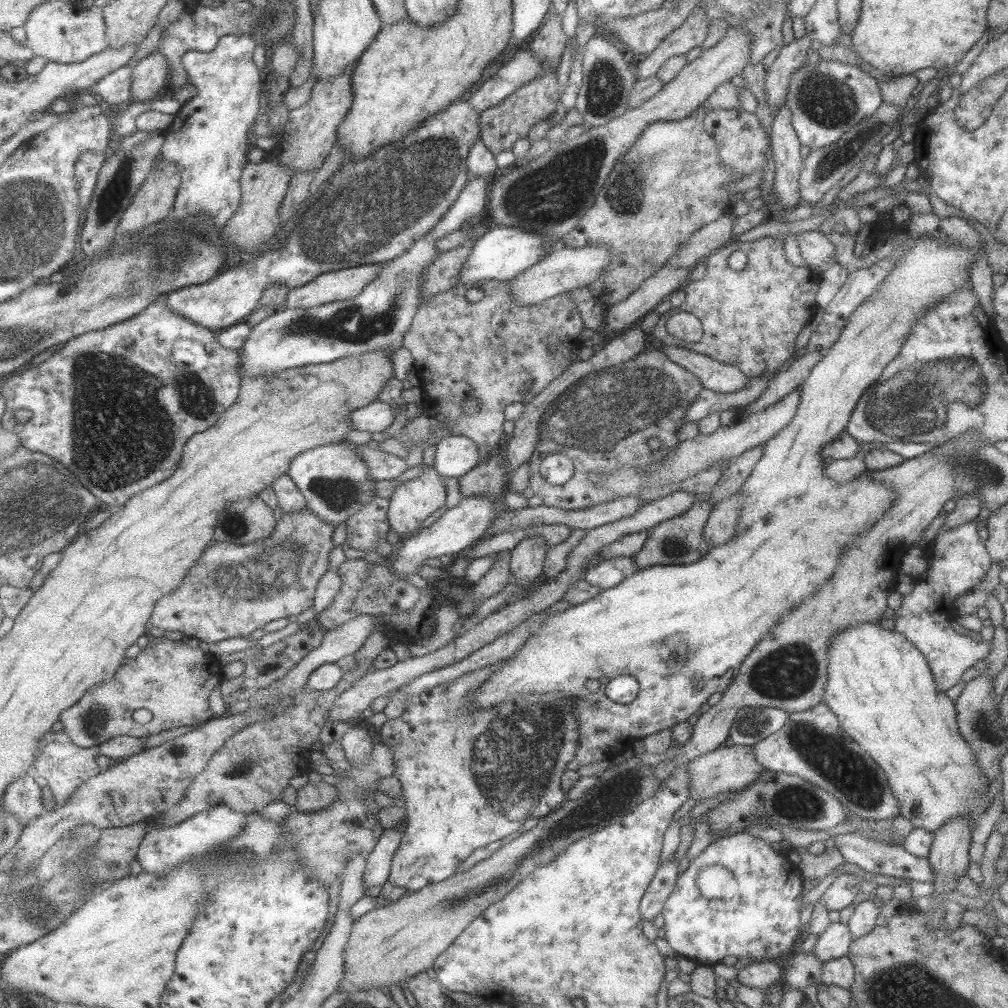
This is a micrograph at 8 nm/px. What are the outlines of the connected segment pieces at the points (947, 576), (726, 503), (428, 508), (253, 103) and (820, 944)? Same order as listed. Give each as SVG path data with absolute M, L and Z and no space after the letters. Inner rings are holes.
M971 521L951 530L940 528L935 539L925 549L927 569L917 576L917 580L925 581L914 584L912 591L904 594L899 607L894 609L895 624L892 631L904 636L923 654L937 690L940 691L959 684L965 670L974 662L982 660L989 650L989 643L965 638L953 630L950 624L957 615L954 610L955 599L974 591L992 565L977 530L977 524Z
M739 491L714 504L703 527L703 540L707 546L715 547L731 540L740 516L740 506L742 496Z
M436 446L423 448L422 463L425 466L424 472L419 474L417 479L403 482L401 486L397 487L397 490L395 490L393 496L390 498L388 519L395 541L401 541L419 533L419 530L421 531L421 524L433 512L437 512L441 506L445 506L445 502L447 502L447 488L445 488L445 484L441 480L441 474L439 474L436 468L437 449Z
M227 35L225 38L221 38L216 46L216 50L213 51L190 51L187 55L183 56L182 63L184 64L185 74L191 77L191 82L197 87L197 96L194 96L190 101L187 101L179 108L179 111L175 114L175 120L173 124L167 128L165 134L164 145L162 148L162 154L166 159L177 162L180 168L182 176L182 184L179 187L179 196L177 196L177 204L175 204L174 210L171 213L170 222L179 222L179 224L186 222L193 222L193 232L200 234L201 230L205 228L207 237L211 244L224 244L223 239L218 237L226 224L235 216L235 213L239 210L242 204L242 178L245 167L249 161L249 150L251 150L253 144L252 141L252 129L253 124L261 120L261 90L263 90L263 80L261 80L261 71L257 68L257 64L253 62L253 52L257 47L258 39L252 35Z
M841 922L830 923L825 931L819 934L813 946L813 956L822 964L847 955L851 945L851 934L846 924Z

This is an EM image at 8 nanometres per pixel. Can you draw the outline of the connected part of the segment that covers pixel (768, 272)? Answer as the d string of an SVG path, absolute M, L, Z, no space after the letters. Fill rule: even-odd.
M769 236L750 242L731 240L725 246L711 252L703 260L705 272L698 280L688 280L683 289L686 292L684 303L671 308L667 313L690 312L700 320L701 338L696 343L675 344L678 347L698 352L718 360L723 364L736 366L745 376L754 377L763 373L779 372L792 358L795 350L795 338L814 316L815 293L819 286L820 275L808 264L793 266L785 259L782 240ZM741 250L746 254L747 263L741 270L733 270L727 265L731 252Z

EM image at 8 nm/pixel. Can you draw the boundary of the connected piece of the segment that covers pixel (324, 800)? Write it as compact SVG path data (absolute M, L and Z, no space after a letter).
M308 782L297 790L295 809L301 812L313 812L331 808L340 801L340 788L338 785Z

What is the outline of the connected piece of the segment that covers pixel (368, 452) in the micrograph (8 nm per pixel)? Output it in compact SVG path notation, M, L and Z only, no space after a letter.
M353 444L355 450L361 452L365 464L371 470L371 477L376 481L393 480L403 476L406 470L409 470L409 464L404 458L381 452L381 450L373 450L367 444Z

